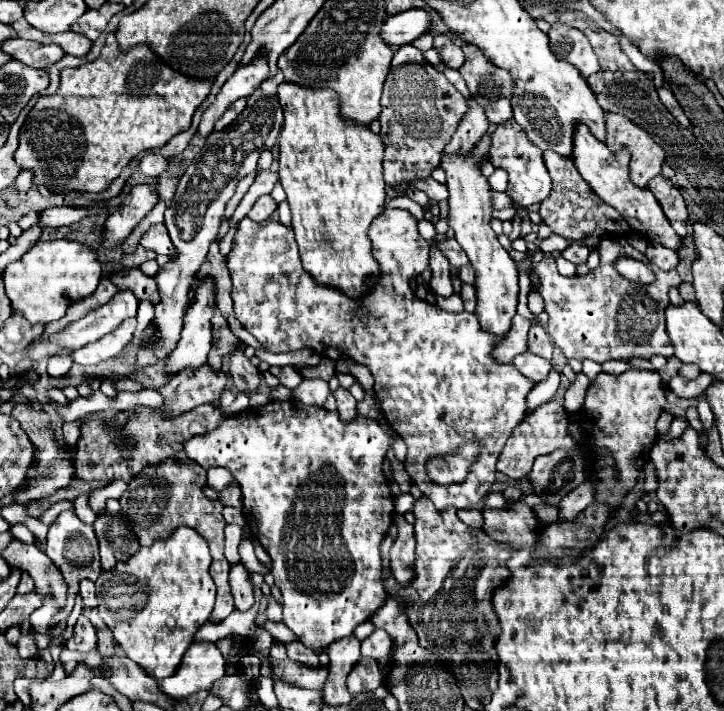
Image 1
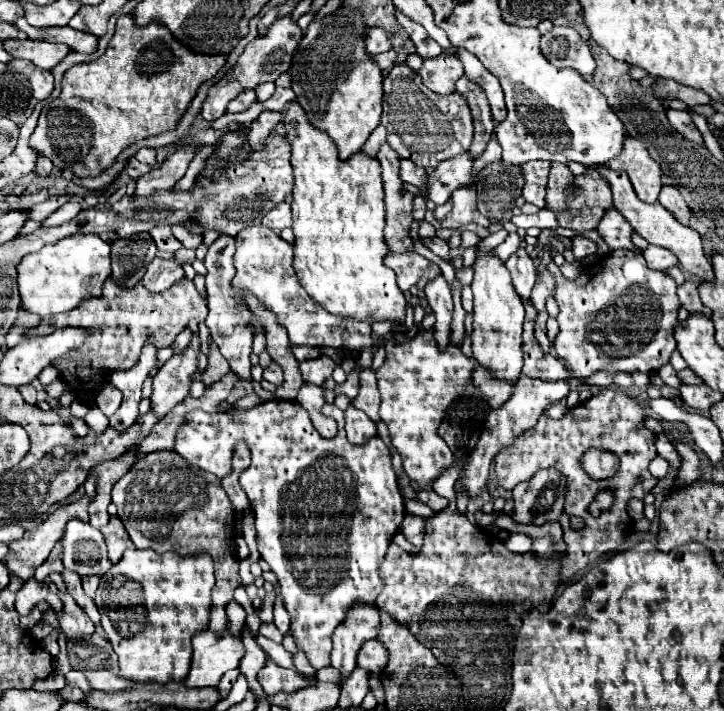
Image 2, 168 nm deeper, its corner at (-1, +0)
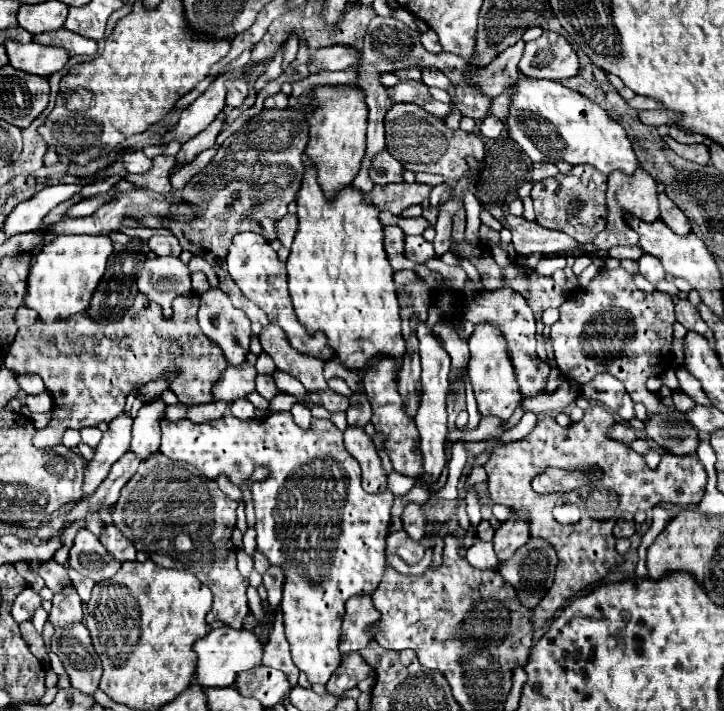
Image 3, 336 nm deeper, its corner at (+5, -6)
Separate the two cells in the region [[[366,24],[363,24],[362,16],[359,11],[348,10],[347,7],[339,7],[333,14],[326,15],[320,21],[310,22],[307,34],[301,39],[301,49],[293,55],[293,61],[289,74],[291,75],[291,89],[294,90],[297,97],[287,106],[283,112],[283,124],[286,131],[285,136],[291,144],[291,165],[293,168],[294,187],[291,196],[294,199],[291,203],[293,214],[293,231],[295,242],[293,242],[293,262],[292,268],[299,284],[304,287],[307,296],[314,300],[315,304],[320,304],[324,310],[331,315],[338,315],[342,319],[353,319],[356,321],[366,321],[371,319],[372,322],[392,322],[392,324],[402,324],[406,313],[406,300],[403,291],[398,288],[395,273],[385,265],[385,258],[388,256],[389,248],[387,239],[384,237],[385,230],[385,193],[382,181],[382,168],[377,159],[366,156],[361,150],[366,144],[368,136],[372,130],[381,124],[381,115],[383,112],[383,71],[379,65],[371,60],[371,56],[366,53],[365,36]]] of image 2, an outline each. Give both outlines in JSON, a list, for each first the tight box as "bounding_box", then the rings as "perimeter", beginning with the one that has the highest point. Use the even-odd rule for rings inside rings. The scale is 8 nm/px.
[{"bounding_box":[289,7,384,161],"perimeter":[[[339,7],[336,12],[326,15],[322,20],[310,22],[307,34],[301,39],[301,49],[293,55],[289,71],[291,89],[295,92],[298,105],[302,106],[312,127],[326,132],[334,141],[338,149],[338,158],[342,161],[361,152],[372,130],[381,124],[384,75],[379,65],[366,53],[366,30],[369,30],[369,27],[363,24],[359,11],[351,11],[347,7]]]},{"bounding_box":[283,101,408,324],"perimeter":[[[297,101],[290,103],[283,112],[283,124],[286,128],[285,136],[291,144],[294,176],[291,230],[295,237],[292,268],[296,279],[304,287],[307,296],[331,315],[356,321],[371,319],[372,322],[402,324],[408,301],[398,288],[395,273],[385,265],[389,248],[384,237],[385,193],[380,163],[362,151],[348,160],[340,160],[334,141],[326,132],[312,127]]]}]

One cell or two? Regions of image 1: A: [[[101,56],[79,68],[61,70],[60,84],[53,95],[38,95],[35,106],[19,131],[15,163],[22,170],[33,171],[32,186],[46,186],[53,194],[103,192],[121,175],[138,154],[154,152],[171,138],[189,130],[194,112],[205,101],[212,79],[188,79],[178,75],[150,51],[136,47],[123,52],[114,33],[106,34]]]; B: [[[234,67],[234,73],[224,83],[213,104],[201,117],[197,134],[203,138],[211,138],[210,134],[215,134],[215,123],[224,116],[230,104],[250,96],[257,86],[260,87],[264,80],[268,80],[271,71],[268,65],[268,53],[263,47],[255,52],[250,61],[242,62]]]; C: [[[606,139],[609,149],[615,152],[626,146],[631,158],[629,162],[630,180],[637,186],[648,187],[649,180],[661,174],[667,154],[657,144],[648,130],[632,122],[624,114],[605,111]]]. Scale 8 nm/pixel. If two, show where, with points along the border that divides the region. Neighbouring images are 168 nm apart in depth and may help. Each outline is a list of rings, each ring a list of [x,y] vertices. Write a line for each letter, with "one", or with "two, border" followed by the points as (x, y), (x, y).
A: one
B: one
C: one

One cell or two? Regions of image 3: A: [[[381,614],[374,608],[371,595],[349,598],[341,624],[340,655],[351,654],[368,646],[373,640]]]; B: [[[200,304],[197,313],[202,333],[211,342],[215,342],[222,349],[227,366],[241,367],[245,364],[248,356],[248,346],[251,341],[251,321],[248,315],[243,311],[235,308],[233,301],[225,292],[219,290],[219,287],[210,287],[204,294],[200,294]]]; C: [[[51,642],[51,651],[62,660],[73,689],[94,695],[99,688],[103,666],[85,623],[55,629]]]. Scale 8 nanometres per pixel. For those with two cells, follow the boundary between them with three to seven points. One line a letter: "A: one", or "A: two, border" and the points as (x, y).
A: one
B: one
C: one

